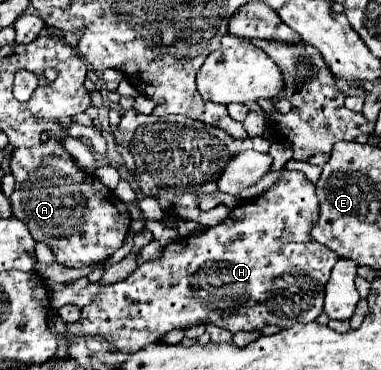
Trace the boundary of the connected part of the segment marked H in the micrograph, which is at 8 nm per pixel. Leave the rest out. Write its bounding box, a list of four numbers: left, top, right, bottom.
[68,172,338,354]

